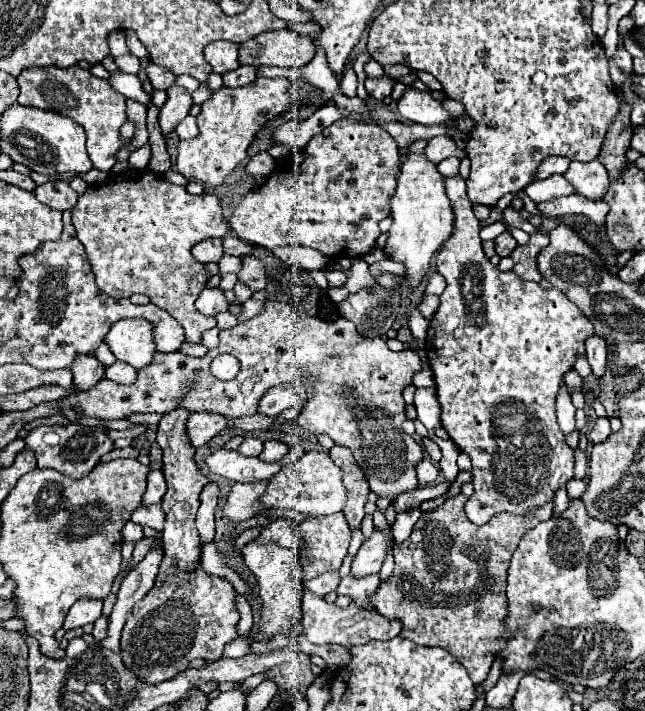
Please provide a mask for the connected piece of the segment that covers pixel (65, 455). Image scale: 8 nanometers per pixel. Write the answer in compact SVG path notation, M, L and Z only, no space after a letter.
M70 423L68 427L38 427L28 433L24 439L26 447L36 455L40 469L56 469L70 479L80 479L88 475L100 461L104 453L112 449L112 439L102 431L94 431L92 427L80 427Z

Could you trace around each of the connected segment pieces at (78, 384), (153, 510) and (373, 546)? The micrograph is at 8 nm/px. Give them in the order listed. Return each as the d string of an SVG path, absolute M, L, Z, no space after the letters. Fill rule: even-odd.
M78 355L70 369L74 375L74 387L78 391L88 391L96 387L96 383L104 377L104 371L106 371L102 363L96 363L94 355Z
M160 503L158 505L148 505L148 507L138 507L132 513L132 521L134 523L140 523L140 525L146 525L146 527L152 527L156 531L162 531L164 513L162 513Z
M374 531L374 535L364 541L364 545L358 549L358 555L352 561L352 569L350 575L354 577L366 577L366 575L374 575L380 571L380 565L386 557L386 539L380 531Z

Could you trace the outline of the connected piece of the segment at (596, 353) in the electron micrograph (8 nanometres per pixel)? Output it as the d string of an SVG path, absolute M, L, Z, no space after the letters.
M592 335L586 339L586 357L592 365L592 373L596 377L602 377L608 363L608 351L606 351L606 341L600 339L600 335Z

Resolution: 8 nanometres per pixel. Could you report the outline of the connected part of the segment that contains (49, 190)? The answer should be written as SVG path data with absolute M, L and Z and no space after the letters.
M56 181L56 183L42 183L36 187L34 191L36 199L52 209L58 209L58 211L66 211L66 209L72 209L78 201L78 193L68 185L68 183L62 183L62 181Z

